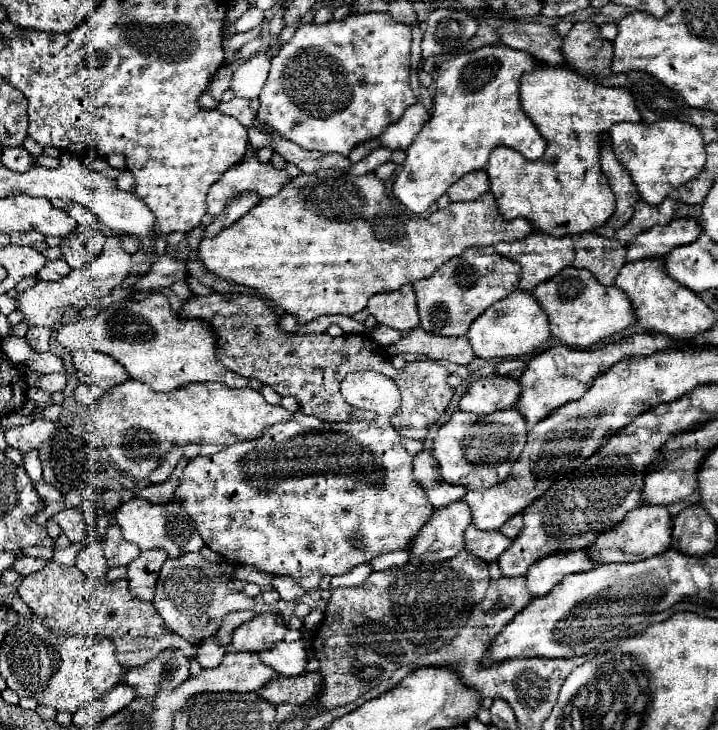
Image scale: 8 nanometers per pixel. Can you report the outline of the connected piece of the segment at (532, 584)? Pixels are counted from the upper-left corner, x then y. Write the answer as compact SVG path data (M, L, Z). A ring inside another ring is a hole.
M585 551L579 553L555 553L551 557L543 557L527 571L527 589L533 597L547 595L565 575L591 571L593 565L587 561Z

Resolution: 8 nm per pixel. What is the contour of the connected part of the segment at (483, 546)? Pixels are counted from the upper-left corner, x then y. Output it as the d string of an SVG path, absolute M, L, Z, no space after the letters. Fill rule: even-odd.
M469 525L465 531L465 549L483 557L485 561L495 561L511 545L509 537L503 537L499 531L479 531L475 525Z

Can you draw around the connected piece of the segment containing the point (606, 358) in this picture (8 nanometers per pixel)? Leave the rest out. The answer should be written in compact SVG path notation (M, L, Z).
M633 333L631 337L625 337L619 343L609 343L597 349L569 349L565 345L555 345L535 355L529 361L527 369L519 377L521 395L513 407L525 417L527 429L531 429L535 423L545 419L551 411L563 407L569 401L583 397L583 393L591 387L591 381L603 375L617 361L631 357L631 355L651 355L667 347L671 347L671 341L667 341L667 337L651 337L651 333Z

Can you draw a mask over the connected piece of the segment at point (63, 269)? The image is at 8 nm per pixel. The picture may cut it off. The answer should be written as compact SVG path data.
M55 259L55 261L47 261L47 265L37 273L37 279L43 281L57 281L61 277L65 277L71 271L69 263L63 259Z

